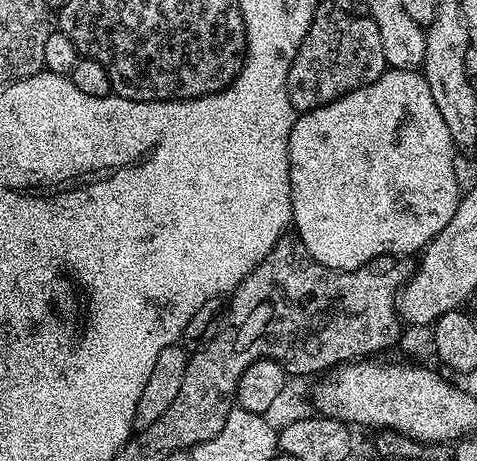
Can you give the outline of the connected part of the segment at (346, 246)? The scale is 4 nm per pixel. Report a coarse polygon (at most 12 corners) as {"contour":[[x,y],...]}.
{"contour":[[425,76],[299,112],[299,241],[324,267],[409,258],[460,200]]}

